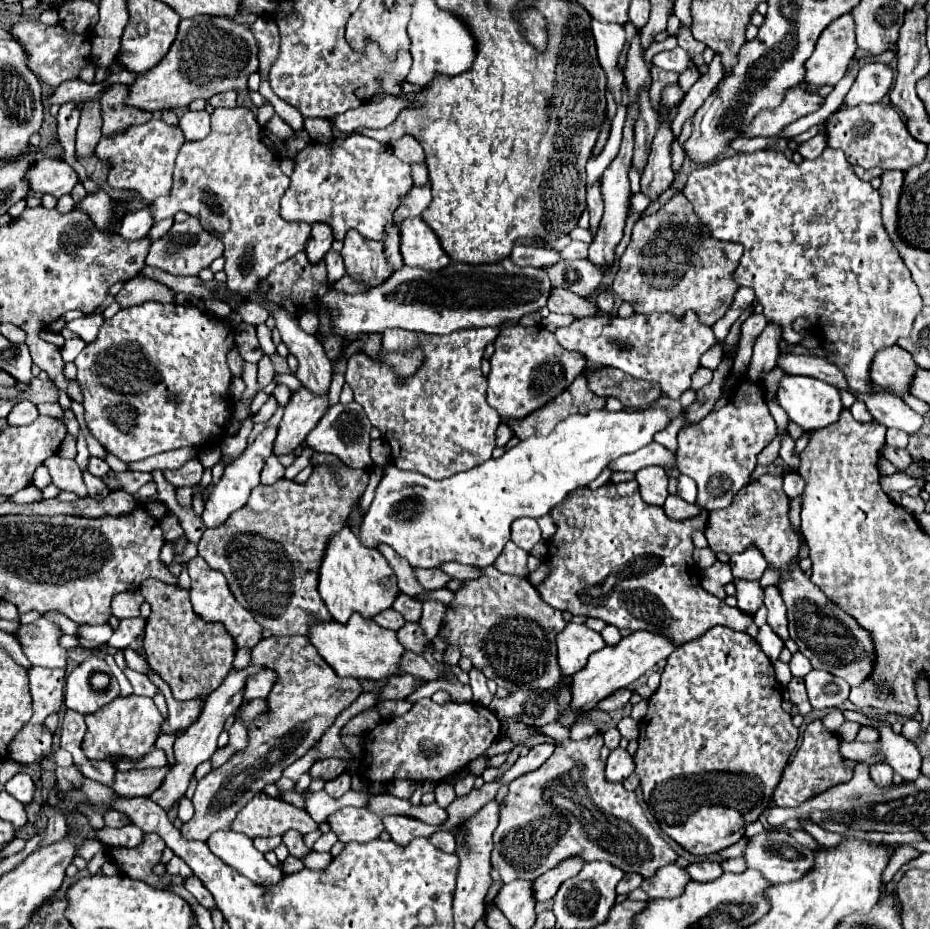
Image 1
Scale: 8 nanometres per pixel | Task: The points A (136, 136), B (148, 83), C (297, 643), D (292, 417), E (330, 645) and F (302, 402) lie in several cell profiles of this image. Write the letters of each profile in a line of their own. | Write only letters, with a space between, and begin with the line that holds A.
A
B
C
D F
E

